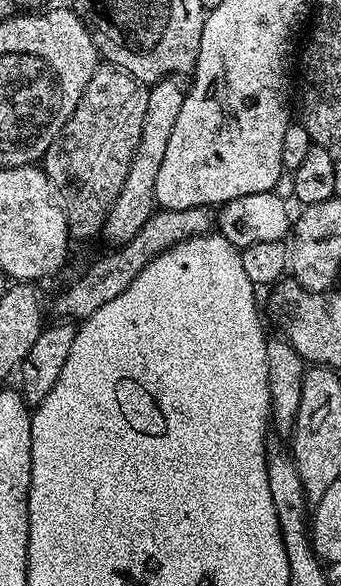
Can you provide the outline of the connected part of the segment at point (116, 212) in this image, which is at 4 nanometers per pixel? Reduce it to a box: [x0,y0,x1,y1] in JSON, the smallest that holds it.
[103,77,186,245]

